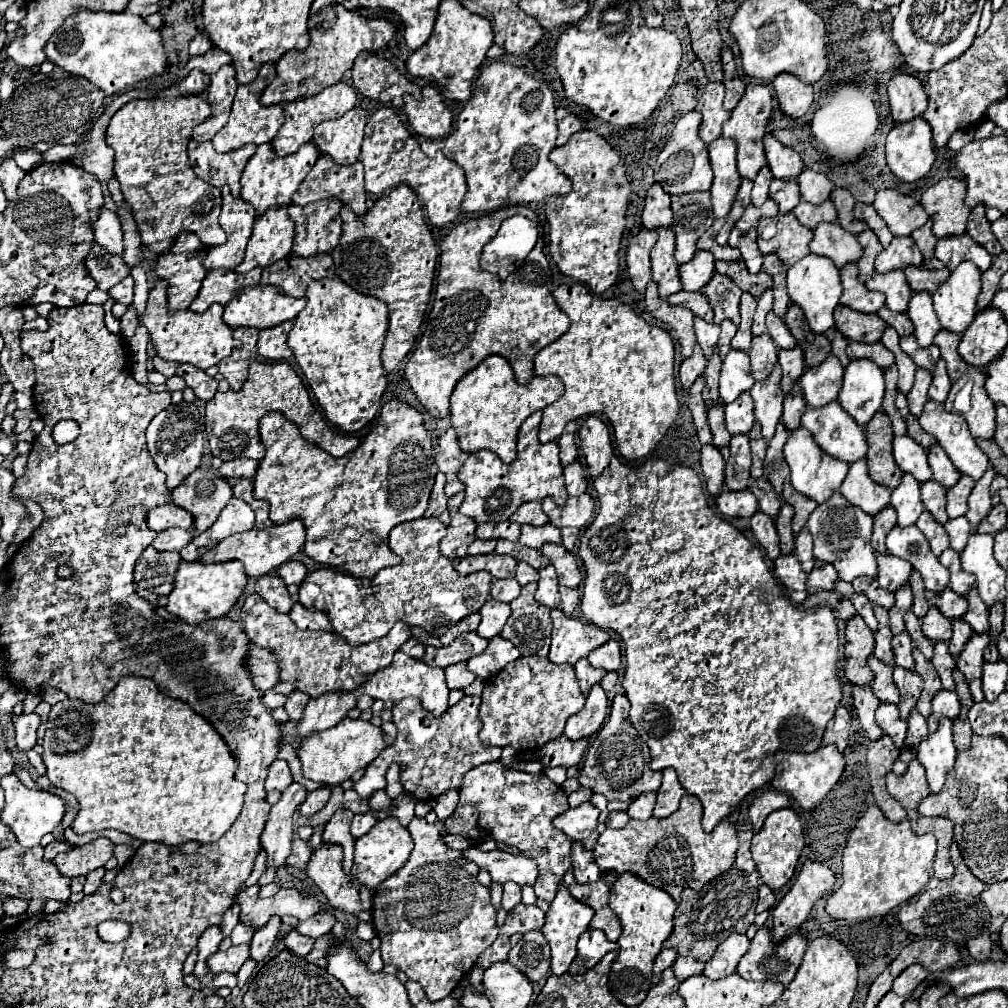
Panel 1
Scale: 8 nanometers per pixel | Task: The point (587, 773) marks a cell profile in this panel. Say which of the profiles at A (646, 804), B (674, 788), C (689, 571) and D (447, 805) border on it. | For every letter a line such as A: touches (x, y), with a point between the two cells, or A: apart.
A: touches (640, 795)
B: touches (660, 783)
C: touches (640, 735)
D: apart

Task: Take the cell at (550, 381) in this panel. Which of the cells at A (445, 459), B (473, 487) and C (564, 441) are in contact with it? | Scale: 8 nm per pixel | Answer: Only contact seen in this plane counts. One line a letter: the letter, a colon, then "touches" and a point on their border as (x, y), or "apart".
A: touches (458, 441)
B: touches (515, 444)
C: apart

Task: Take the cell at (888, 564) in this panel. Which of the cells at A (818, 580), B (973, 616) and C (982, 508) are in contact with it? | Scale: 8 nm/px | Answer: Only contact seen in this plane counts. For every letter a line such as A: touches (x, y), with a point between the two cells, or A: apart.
A: apart
B: apart
C: apart

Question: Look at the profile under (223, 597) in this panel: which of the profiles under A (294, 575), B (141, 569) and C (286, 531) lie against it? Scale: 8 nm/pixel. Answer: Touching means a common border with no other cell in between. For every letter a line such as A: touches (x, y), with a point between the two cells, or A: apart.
A: apart
B: touches (173, 577)
C: touches (227, 561)

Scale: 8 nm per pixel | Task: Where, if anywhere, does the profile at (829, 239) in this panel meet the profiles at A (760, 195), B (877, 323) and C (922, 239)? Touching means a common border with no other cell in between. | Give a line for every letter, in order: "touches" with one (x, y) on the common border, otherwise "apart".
A: apart
B: apart
C: apart

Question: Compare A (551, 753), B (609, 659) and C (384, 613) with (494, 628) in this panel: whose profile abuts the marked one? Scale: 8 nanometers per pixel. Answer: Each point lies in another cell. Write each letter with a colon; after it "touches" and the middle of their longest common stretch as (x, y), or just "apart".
A: apart
B: apart
C: touches (483, 605)

